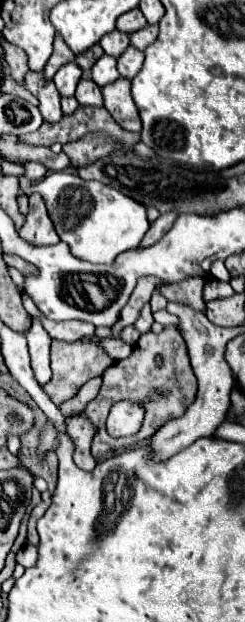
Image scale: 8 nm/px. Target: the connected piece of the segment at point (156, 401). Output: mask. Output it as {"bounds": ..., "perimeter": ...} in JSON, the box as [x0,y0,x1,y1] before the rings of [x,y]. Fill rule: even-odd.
{"bounds":[85,326,197,460],"perimeter":[[[167,326],[161,334],[153,334],[153,332],[143,334],[139,338],[139,342],[133,346],[133,352],[129,358],[117,360],[113,366],[109,366],[103,372],[103,386],[101,386],[97,398],[93,398],[85,408],[87,418],[97,428],[93,444],[91,444],[91,454],[95,456],[95,460],[101,460],[115,452],[125,452],[125,450],[137,448],[135,444],[153,436],[159,430],[159,426],[183,416],[185,410],[191,406],[191,402],[195,402],[195,390],[197,390],[195,374],[191,370],[191,364],[187,358],[187,348],[185,348],[179,328]],[[157,354],[163,356],[163,366],[155,364]],[[121,400],[131,400],[131,402],[137,400],[145,410],[145,420],[143,420],[141,430],[135,436],[113,438],[113,436],[109,436],[109,432],[105,428],[105,420],[107,420],[111,406]]]}

